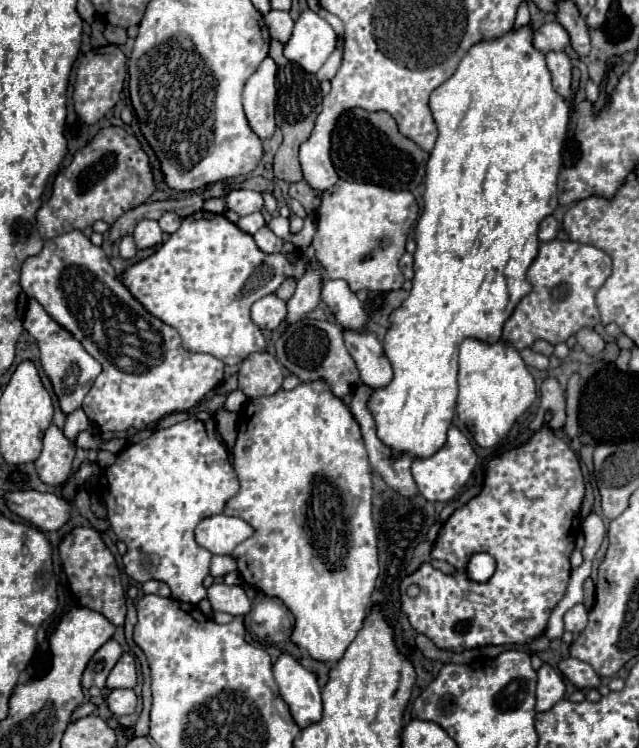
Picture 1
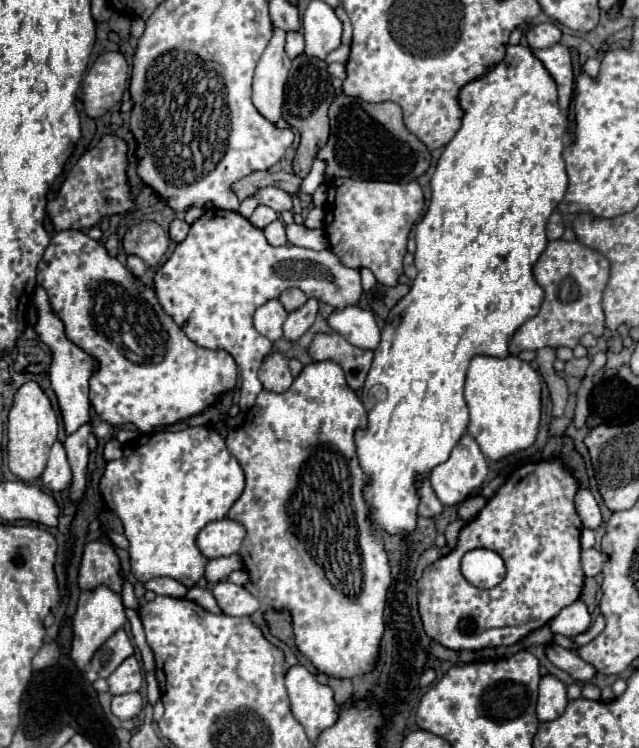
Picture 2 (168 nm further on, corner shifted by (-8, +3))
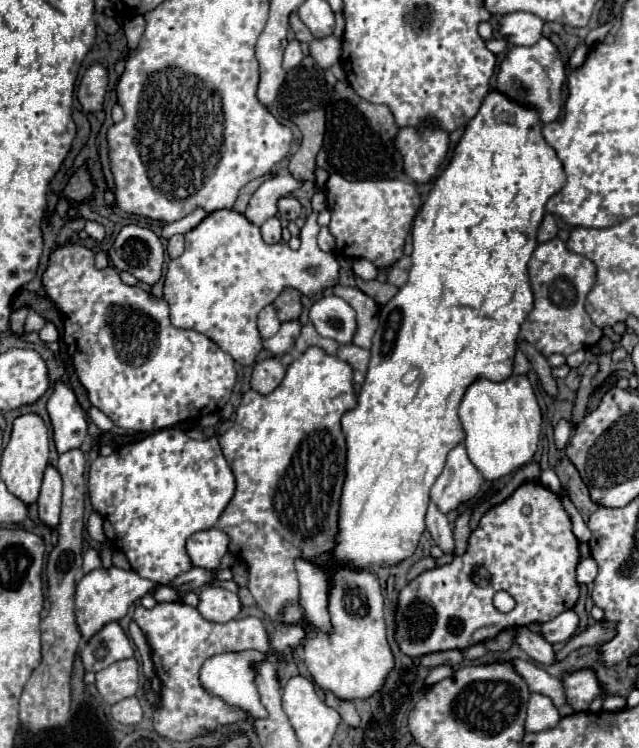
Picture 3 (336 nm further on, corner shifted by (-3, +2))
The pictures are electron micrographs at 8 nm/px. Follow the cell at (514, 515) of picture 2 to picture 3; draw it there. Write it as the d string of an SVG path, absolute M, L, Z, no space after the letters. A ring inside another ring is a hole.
M527 482L481 518L479 528L471 534L469 548L463 556L455 556L451 564L419 574L399 592L395 610L395 642L403 654L407 654L409 658L419 658L453 648L465 650L477 642L493 638L505 628L543 624L547 620L553 620L561 612L573 608L579 598L579 584L575 580L577 564L579 542L571 532L571 520L563 510L559 498L539 482ZM475 570L487 574L485 586L479 586L473 580ZM499 590L505 590L515 598L515 610L503 614L493 606L493 594Z

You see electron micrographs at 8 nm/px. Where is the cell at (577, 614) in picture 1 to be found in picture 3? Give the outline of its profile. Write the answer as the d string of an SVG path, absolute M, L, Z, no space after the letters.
M567 610L563 614L559 614L557 618L541 624L541 636L549 642L549 644L557 644L557 642L567 642L575 630L579 626L579 618L573 610Z

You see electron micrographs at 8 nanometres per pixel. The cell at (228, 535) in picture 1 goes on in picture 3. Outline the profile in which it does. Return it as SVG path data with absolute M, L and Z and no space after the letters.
M217 528L201 530L187 540L187 554L193 566L213 572L219 568L219 562L227 552L227 544L229 544L229 538L225 532Z

